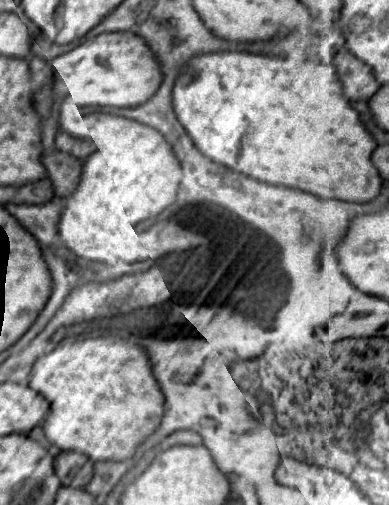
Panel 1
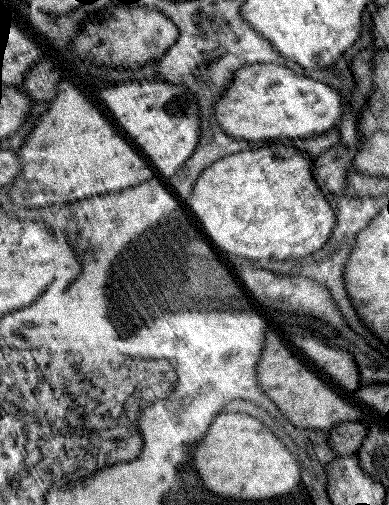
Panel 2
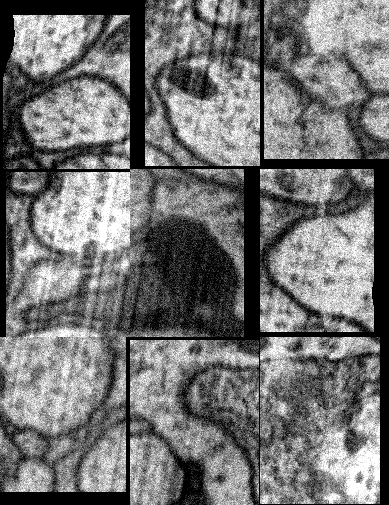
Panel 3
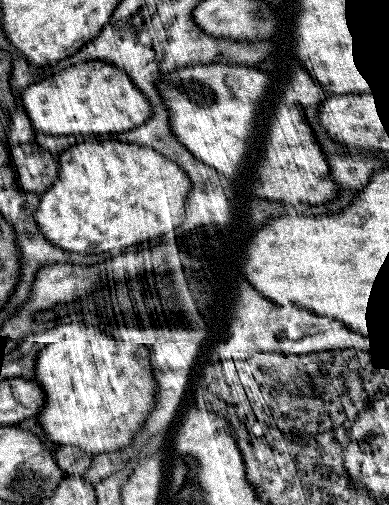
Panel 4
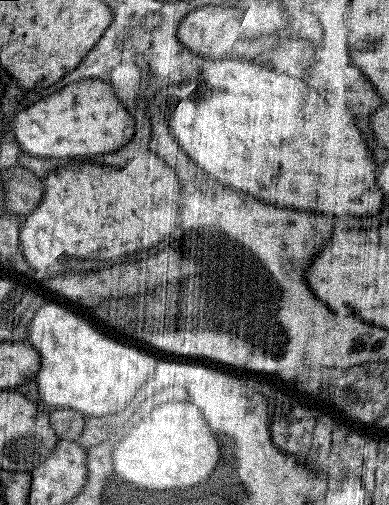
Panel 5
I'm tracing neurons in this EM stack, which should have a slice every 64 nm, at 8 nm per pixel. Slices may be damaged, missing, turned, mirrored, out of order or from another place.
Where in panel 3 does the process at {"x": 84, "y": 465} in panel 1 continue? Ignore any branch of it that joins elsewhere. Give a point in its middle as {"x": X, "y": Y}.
{"x": 32, "y": 445}

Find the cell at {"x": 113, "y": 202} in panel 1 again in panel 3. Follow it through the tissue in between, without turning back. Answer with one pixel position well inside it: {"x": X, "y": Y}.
{"x": 103, "y": 197}

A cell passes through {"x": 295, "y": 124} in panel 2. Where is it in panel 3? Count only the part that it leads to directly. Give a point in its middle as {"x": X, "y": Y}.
{"x": 84, "y": 112}

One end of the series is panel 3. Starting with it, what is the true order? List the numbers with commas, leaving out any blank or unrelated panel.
3, 4, 5, 2, 1

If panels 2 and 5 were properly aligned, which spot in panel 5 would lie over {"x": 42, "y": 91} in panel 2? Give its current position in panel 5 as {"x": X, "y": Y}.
{"x": 366, "y": 107}

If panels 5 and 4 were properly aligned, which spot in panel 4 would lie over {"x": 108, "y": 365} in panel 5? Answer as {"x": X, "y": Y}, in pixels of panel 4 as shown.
{"x": 117, "y": 400}

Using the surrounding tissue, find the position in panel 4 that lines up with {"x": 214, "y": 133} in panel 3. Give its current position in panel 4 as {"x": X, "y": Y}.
{"x": 217, "y": 142}

